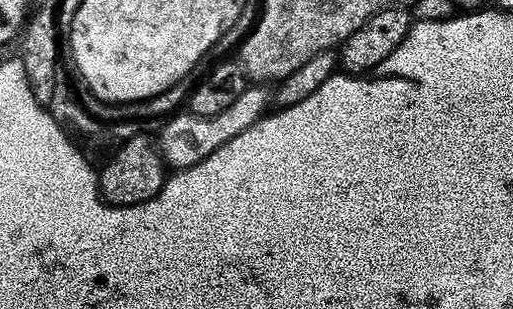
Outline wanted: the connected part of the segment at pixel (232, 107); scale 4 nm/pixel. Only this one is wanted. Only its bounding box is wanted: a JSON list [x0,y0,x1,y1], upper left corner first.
[159,84,271,171]

